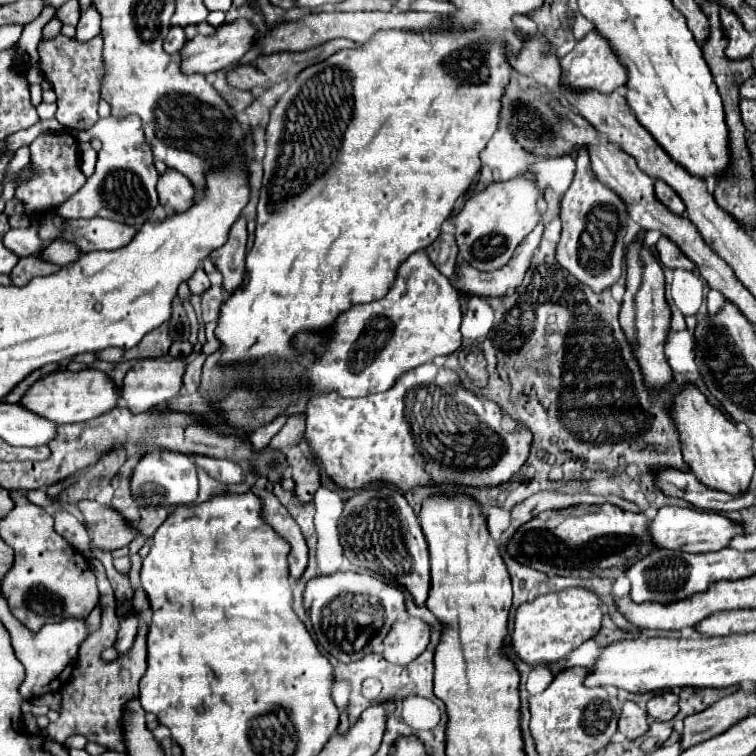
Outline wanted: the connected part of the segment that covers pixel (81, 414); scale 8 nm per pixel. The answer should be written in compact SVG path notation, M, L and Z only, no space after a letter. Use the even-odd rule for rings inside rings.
M68 369L50 373L28 387L20 405L28 407L28 411L36 411L36 415L44 415L44 419L52 419L52 423L66 425L66 423L80 423L102 415L118 405L120 391L114 387L112 379L96 369L84 369L72 373Z

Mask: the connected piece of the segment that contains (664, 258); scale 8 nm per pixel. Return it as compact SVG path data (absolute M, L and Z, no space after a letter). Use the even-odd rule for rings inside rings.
M662 237L656 245L658 249L658 255L660 255L660 261L664 267L668 269L686 269L686 271L694 271L696 265L668 239L668 237Z

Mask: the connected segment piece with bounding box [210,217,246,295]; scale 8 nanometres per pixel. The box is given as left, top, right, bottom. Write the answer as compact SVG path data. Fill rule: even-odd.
M240 217L228 233L228 241L210 255L212 263L224 277L222 287L226 289L228 295L240 287L240 267L244 263L244 255L246 255L246 219Z

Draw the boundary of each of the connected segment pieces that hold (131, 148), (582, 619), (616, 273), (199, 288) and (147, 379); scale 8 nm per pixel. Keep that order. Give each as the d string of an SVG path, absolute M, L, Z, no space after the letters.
M114 115L100 119L92 129L78 131L77 140L83 143L83 138L90 141L97 138L102 141L102 149L98 151L98 163L94 175L68 197L62 205L54 207L52 213L64 219L92 219L92 217L106 217L112 221L126 223L130 227L144 225L150 217L154 207L158 205L156 195L156 181L158 171L152 163L152 151L144 139L144 131L140 125L138 115L128 115L124 119L116 119Z
M568 587L558 593L546 593L518 607L514 633L512 633L512 649L516 655L530 663L556 663L564 659L570 651L580 647L584 641L592 639L602 625L602 601L600 597L586 587Z
M580 149L576 155L576 175L564 193L560 219L562 237L556 247L556 261L596 293L612 287L622 275L628 215L620 197L594 177L586 149Z
M202 267L188 279L188 287L190 287L192 293L198 293L198 295L202 295L202 293L210 287L210 279L208 279L208 275L204 273Z
M140 359L126 373L122 401L134 413L150 411L152 407L178 395L182 387L186 363L184 359Z

